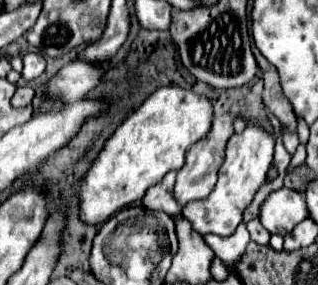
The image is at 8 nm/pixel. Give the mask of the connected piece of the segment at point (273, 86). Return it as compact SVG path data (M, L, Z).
M252 45L252 51L256 60L258 60L258 66L260 66L262 72L264 72L264 74L262 74L262 78L264 78L264 94L262 94L264 106L280 120L280 124L282 124L288 132L296 132L296 122L294 122L292 106L290 106L288 98L286 98L284 92L282 92L278 72L274 70L274 66L272 66L270 62L264 60L264 56L255 45Z

